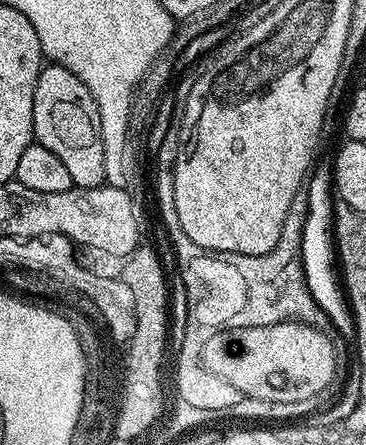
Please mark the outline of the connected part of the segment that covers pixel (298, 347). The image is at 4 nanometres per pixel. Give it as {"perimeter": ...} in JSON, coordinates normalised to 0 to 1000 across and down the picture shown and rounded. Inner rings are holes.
{"perimeter":[[[784,719],[781,726],[719,737],[683,737],[683,755],[705,755],[705,773],[683,782],[683,764],[661,764],[661,809],[639,809],[628,791],[639,791],[639,755],[623,748],[596,751],[555,787],[555,825],[574,838],[596,843],[648,874],[653,888],[689,892],[694,899],[814,903],[866,897],[893,872],[918,831],[918,787],[883,739],[847,728]],[[617,791],[617,800],[607,800]],[[781,800],[781,809],[770,809]]]}

